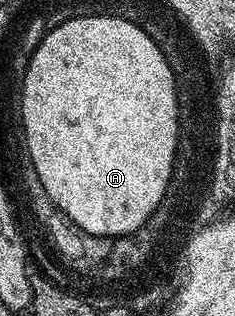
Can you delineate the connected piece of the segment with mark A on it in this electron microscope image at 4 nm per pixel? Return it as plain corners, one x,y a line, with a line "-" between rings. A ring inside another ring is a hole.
105,19
73,20
66,26
59,26
55,33
34,52
30,75
26,80
24,115
26,119
26,144
32,145
34,169
40,170
42,185
48,186
50,200
55,200
58,208
66,211
66,216
74,219
74,224
88,226
95,234
121,234
132,230
132,226
142,224
144,214
156,206
160,190
164,190
164,178
168,178
168,158
172,158
172,130
176,130
176,118
172,118
172,88
168,74
162,68
159,56
154,56
154,47
130,25
121,21

